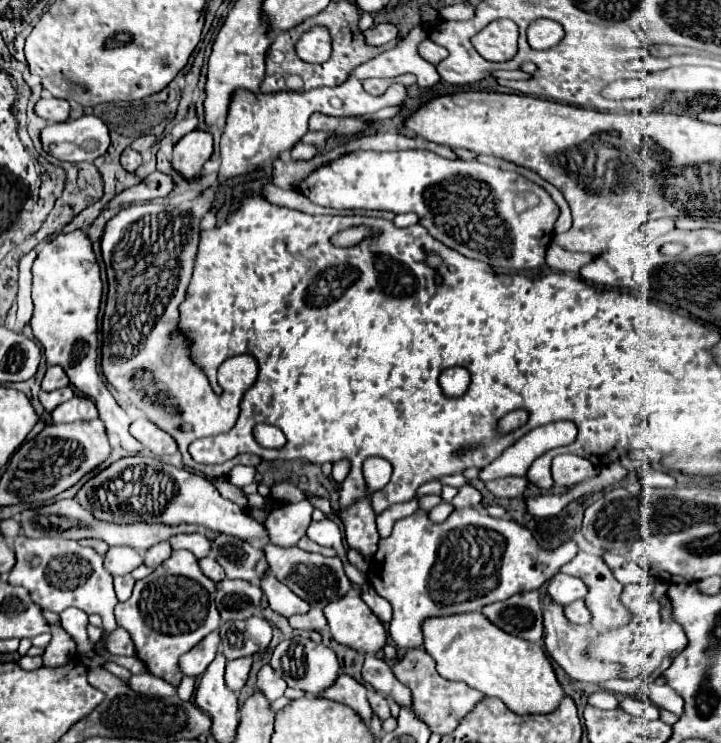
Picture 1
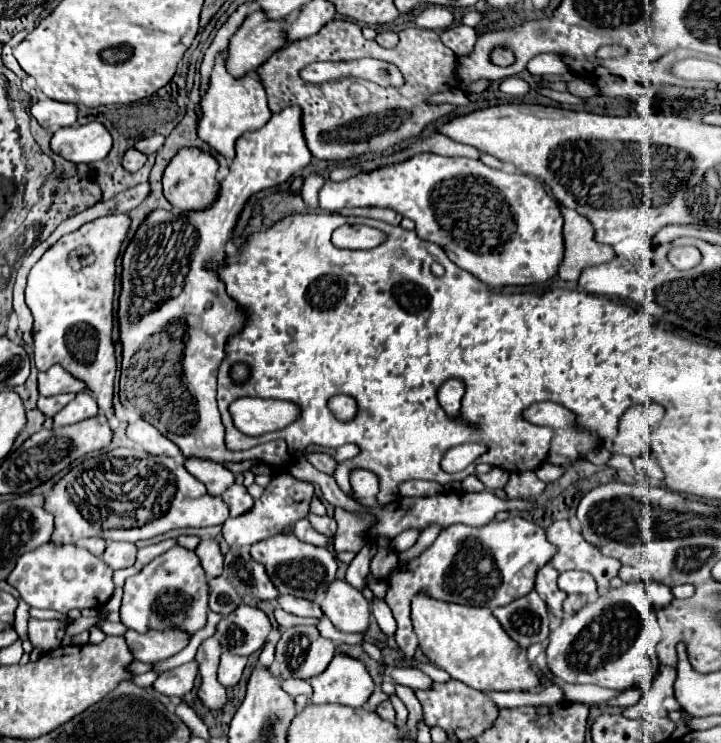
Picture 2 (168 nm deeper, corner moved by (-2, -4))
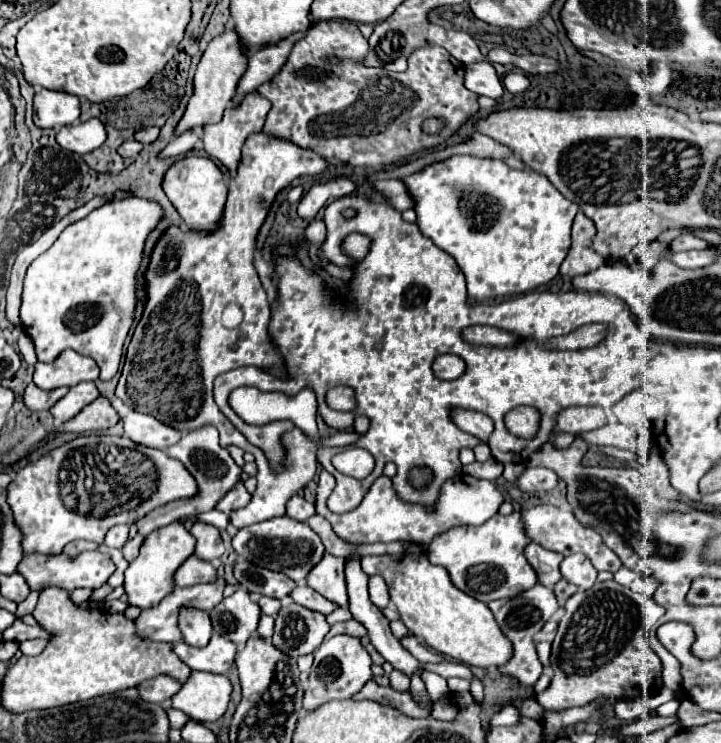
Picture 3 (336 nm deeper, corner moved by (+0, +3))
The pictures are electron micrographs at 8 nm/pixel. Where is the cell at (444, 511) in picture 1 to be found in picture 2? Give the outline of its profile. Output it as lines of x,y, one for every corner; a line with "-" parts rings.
404,531
404,535
398,535
398,537
392,541
392,549
394,549
396,553
402,553
402,551
410,549
410,547
416,543
416,539
418,539
416,531

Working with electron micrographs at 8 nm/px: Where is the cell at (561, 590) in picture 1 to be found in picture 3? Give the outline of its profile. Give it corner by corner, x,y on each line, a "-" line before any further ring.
584,554
566,556
560,564
560,572
570,584
576,584
584,590
592,588
596,582
596,568
590,564
590,560

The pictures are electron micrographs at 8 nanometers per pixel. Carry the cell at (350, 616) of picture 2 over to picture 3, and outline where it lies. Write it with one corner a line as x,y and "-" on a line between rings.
324,554
320,564
316,564
308,574
308,586
314,588
318,594
322,594
326,600
338,604
340,608
348,608
348,594
344,582
344,558

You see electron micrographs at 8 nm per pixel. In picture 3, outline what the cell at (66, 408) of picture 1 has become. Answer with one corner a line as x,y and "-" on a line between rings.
82,382
70,388
70,392
58,402
54,404
54,408
50,410
52,416
56,418
58,424
74,418
84,406
88,406
92,400
96,400
100,394
94,386
94,382

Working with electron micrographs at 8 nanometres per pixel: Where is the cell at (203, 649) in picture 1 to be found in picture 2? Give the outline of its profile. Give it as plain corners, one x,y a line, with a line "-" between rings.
190,661
186,665
180,665
176,669
164,671
154,683
154,691
168,695
168,697
182,697
186,695
192,687
194,687
194,679
198,675
198,667
196,661

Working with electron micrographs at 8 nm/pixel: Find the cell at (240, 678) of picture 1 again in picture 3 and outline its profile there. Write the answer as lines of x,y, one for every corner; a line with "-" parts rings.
212,634
208,646
194,648
186,642
178,642
174,646
174,654
178,654
178,658
192,670
226,674
236,660
236,644
230,644
230,640
226,640
224,636

